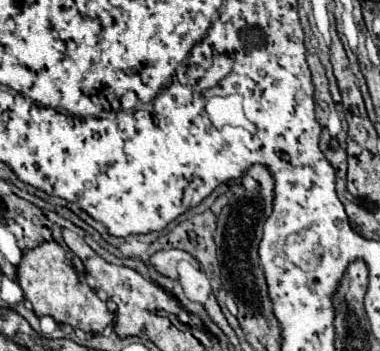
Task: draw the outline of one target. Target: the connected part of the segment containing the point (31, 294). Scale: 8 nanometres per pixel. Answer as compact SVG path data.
M44 241L42 245L28 249L16 267L16 275L24 297L32 303L32 311L38 317L50 315L58 323L72 325L74 329L80 329L84 333L102 333L104 327L114 323L114 313L96 295L96 291L90 289L88 283L78 277L66 257L66 251L56 241Z

